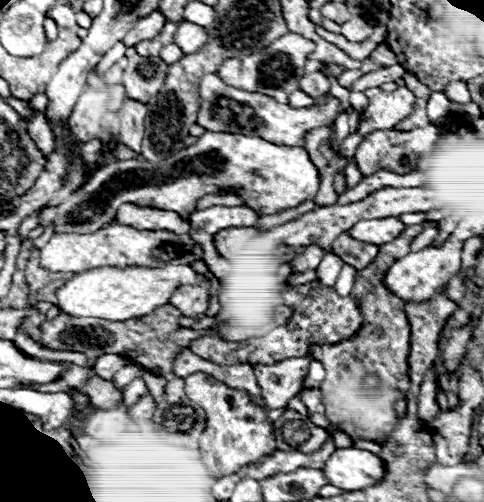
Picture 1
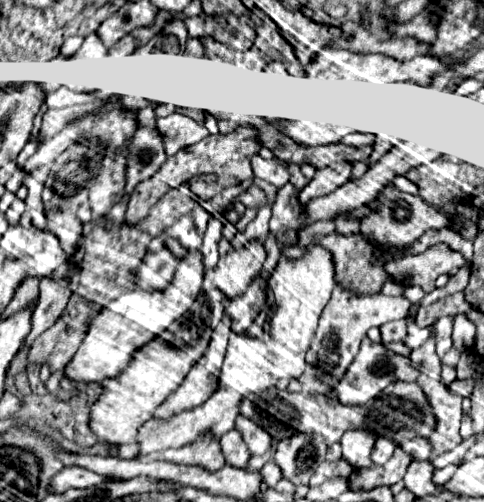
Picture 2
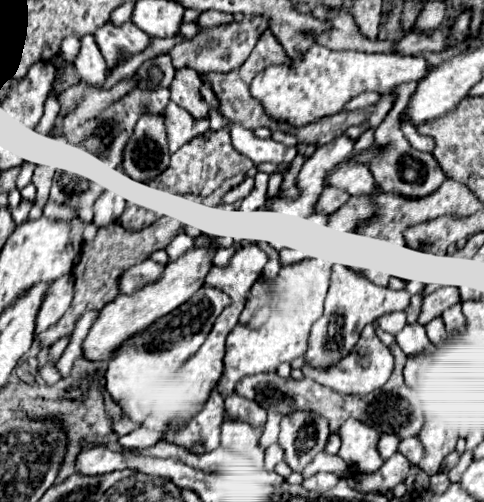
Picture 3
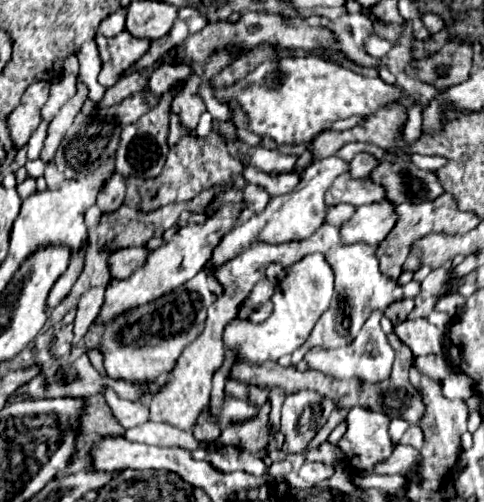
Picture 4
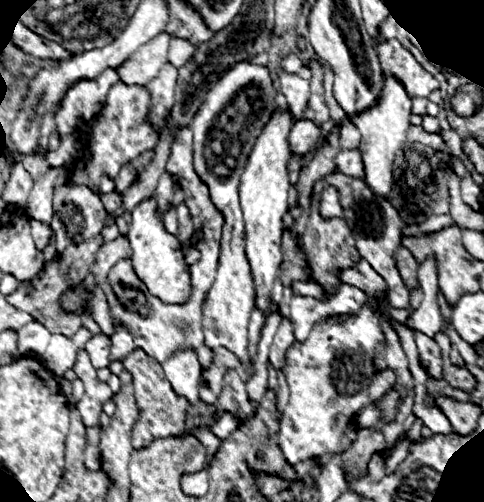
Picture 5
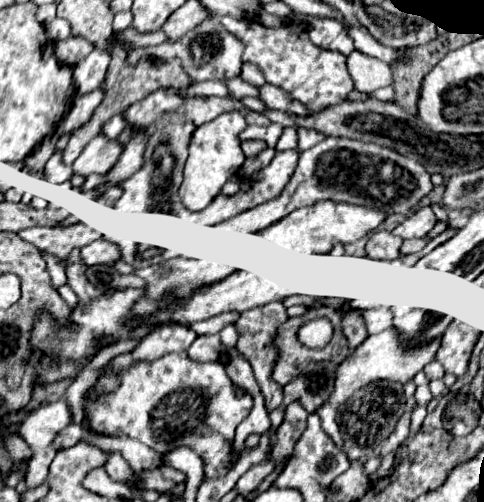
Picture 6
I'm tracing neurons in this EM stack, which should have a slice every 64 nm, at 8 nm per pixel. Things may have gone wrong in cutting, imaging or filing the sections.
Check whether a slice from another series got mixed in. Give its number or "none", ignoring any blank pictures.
none

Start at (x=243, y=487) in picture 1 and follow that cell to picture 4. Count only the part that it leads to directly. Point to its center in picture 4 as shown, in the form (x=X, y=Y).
(x=90, y=65)

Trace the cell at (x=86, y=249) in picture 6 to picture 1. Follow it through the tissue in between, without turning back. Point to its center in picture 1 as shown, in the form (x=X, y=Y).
(x=271, y=176)

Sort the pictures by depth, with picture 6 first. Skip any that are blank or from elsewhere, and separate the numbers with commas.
6, 5, 4, 3, 2, 1

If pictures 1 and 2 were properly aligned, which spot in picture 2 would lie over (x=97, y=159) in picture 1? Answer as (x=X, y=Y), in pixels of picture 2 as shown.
(x=213, y=454)

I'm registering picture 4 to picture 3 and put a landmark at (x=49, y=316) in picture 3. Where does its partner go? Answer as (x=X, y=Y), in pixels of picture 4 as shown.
(x=58, y=292)

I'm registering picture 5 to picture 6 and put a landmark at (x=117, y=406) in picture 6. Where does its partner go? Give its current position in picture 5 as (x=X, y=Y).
(x=321, y=417)

